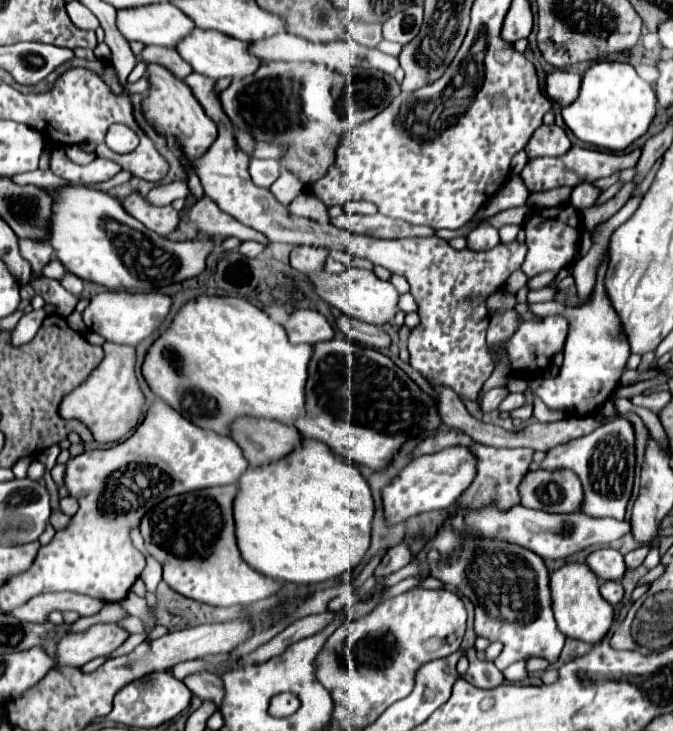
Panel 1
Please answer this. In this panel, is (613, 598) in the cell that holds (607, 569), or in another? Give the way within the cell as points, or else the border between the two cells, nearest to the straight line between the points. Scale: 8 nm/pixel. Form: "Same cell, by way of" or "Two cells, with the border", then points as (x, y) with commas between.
Two cells, with the border (601, 583), (610, 580), (620, 581)

